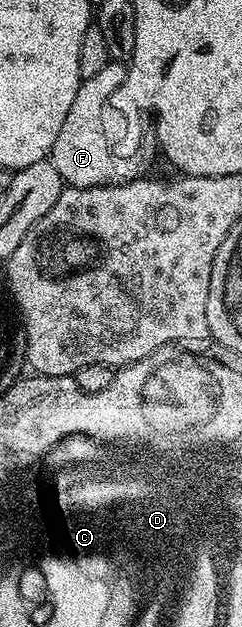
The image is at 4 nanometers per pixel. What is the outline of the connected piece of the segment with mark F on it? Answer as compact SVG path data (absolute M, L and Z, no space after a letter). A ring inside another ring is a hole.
M108 61L105 66L101 68L97 72L97 74L93 74L92 78L89 79L82 79L79 83L79 88L77 90L77 95L75 98L73 98L73 105L69 108L69 112L65 116L64 125L61 126L61 131L59 134L57 134L57 140L54 143L54 145L51 148L51 154L50 154L50 161L53 166L57 166L57 174L61 174L61 178L63 179L64 185L73 187L73 188L96 188L97 186L105 186L106 184L122 184L124 183L125 176L122 176L121 173L119 173L119 164L117 161L115 161L115 156L110 151L113 147L116 148L119 152L129 152L129 154L139 154L139 128L137 126L129 126L129 130L127 128L117 128L117 126L113 126L113 122L111 122L111 126L109 126L109 122L103 122L105 120L105 110L107 110L107 98L109 98L109 94L113 92L113 88L119 84L119 82L122 82L121 78L127 77L127 71L128 67L122 62L122 61Z

